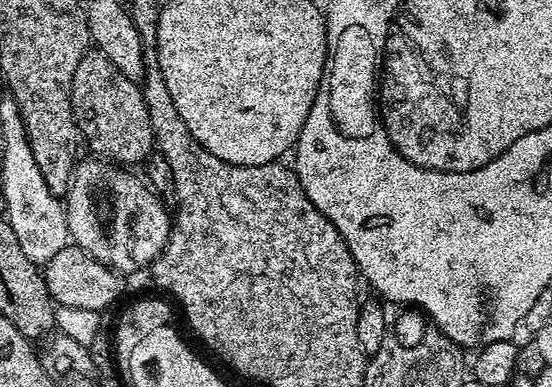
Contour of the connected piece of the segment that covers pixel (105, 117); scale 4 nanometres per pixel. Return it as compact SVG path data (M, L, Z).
M89 51L78 63L78 71L74 71L74 87L72 88L72 113L80 128L80 136L93 149L95 156L107 159L125 167L136 167L136 164L147 162L148 156L154 152L156 136L152 130L150 111L146 107L143 88L137 82L130 80L106 54L99 51Z

